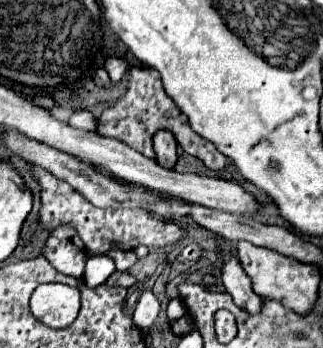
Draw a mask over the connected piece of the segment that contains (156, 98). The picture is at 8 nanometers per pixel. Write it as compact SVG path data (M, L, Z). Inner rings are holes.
M136 67L130 71L130 89L128 95L124 97L124 103L118 103L110 109L106 109L100 119L96 119L96 133L102 137L112 137L118 139L126 145L130 145L132 149L140 151L142 155L154 159L154 149L152 149L152 135L158 129L170 129L176 135L178 144L191 145L191 150L194 150L194 155L212 171L221 171L228 165L228 159L224 159L224 155L220 155L216 151L216 147L206 141L204 137L200 137L196 131L192 131L188 117L176 107L176 103L172 103L172 99L166 95L164 87L162 87L162 79L160 73L154 69L142 69ZM132 83L140 83L138 87L132 89ZM138 89L138 95L134 95Z

